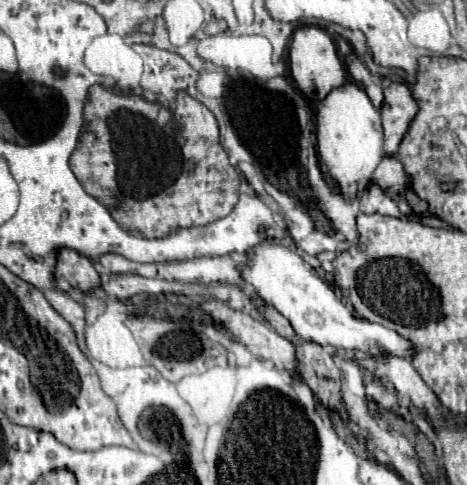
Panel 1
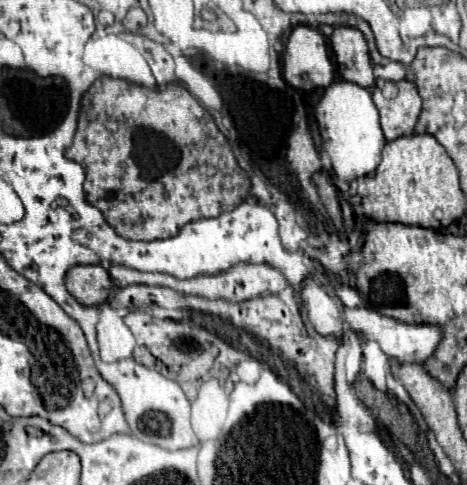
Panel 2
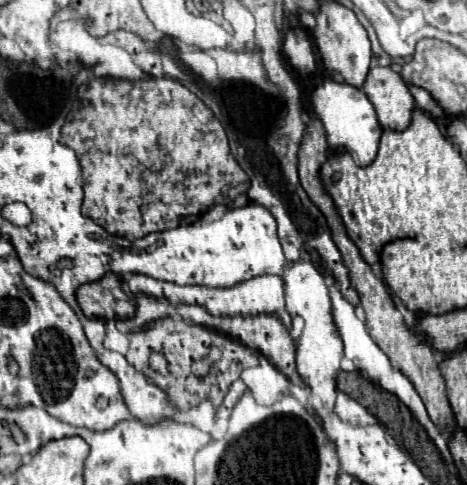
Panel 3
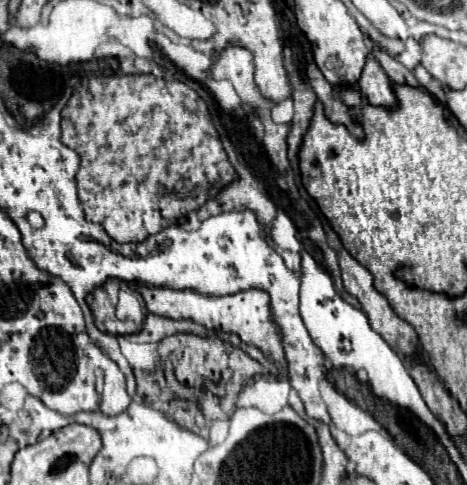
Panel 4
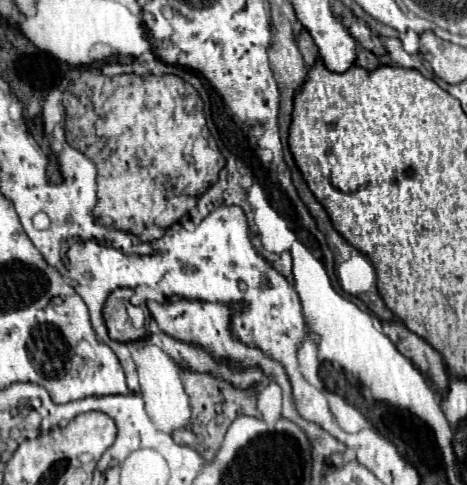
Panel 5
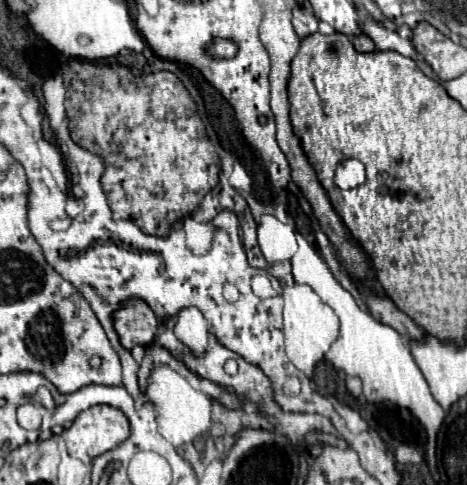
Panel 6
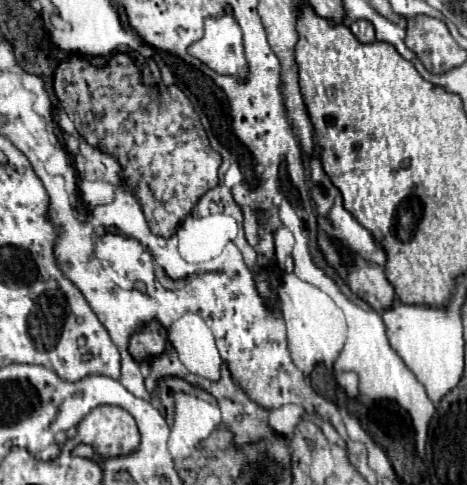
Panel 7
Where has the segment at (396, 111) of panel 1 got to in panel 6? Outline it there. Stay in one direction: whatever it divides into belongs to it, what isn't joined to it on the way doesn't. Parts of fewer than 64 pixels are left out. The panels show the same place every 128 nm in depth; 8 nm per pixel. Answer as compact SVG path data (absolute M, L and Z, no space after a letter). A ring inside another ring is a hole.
M366 34L354 36L354 38L352 38L352 44L354 44L356 52L374 52L374 50L376 50L376 48L374 48L374 44L372 44L372 40L368 40L368 36L366 36Z

